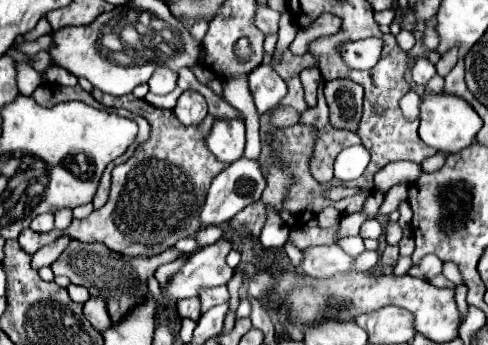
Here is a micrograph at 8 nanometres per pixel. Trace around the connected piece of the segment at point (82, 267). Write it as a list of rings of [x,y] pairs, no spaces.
[[[70,240],[68,248],[60,254],[60,258],[50,268],[54,270],[56,276],[58,274],[68,276],[72,280],[72,284],[90,286],[90,294],[104,296],[112,322],[116,322],[116,320],[120,320],[120,316],[124,316],[124,312],[128,312],[128,308],[132,308],[132,304],[138,304],[144,296],[148,296],[148,288],[146,288],[148,276],[152,276],[160,264],[172,262],[178,256],[180,256],[180,252],[176,248],[170,248],[168,252],[162,252],[156,256],[146,256],[146,258],[144,256],[122,256],[98,242],[84,244],[78,240]]]

